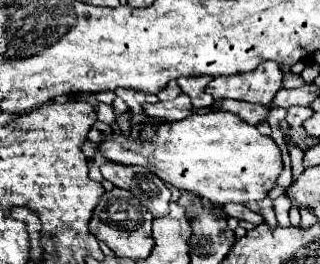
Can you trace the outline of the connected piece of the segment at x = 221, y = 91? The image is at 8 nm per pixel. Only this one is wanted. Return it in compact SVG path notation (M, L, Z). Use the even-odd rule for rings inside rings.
M267 61L249 73L215 77L205 87L205 91L213 99L239 99L269 107L271 99L277 95L281 85L283 85L283 71L279 63Z

